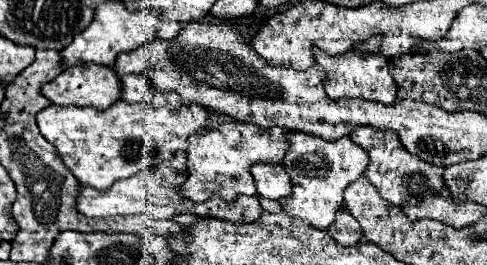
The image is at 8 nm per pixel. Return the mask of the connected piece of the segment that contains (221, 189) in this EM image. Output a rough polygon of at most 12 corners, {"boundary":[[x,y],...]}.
{"boundary":[[229,121],[187,139],[185,199],[257,196],[293,131]]}

